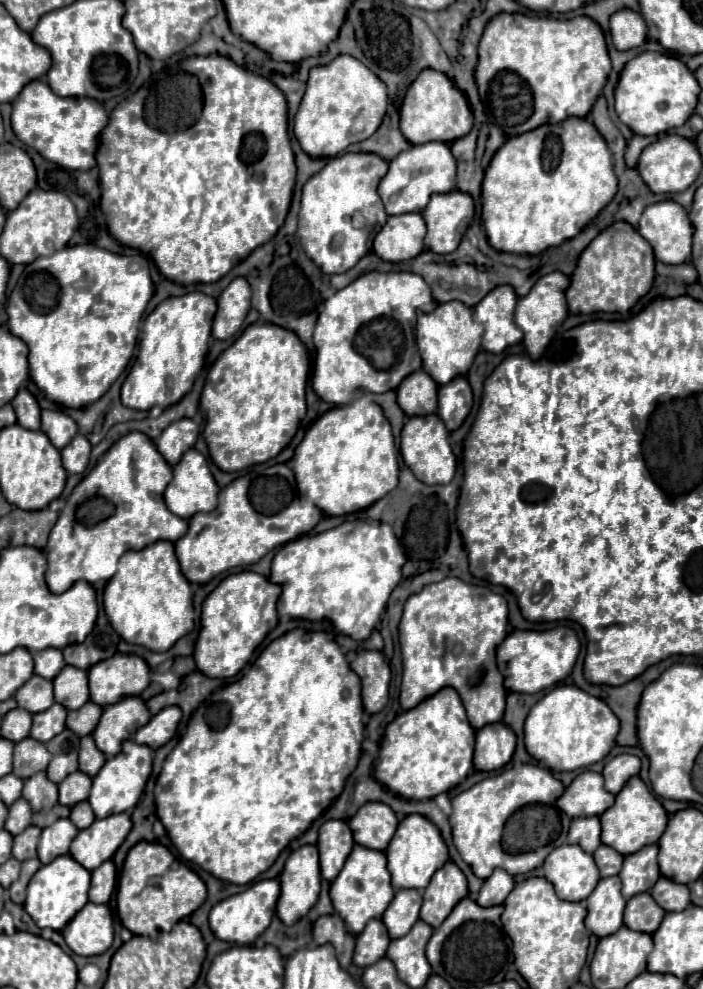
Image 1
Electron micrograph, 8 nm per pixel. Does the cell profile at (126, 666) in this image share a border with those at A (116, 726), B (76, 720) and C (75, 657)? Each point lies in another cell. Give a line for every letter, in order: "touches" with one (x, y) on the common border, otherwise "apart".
A: touches (121, 698)
B: touches (96, 702)
C: touches (102, 659)

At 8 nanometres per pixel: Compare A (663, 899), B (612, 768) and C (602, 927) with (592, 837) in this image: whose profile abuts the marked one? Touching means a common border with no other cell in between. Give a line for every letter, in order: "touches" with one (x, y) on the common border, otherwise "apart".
A: apart
B: apart
C: apart

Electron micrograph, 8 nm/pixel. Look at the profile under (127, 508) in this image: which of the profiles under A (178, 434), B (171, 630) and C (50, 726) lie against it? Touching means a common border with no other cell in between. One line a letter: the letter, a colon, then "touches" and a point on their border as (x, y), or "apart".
A: touches (162, 455)
B: touches (136, 549)
C: apart

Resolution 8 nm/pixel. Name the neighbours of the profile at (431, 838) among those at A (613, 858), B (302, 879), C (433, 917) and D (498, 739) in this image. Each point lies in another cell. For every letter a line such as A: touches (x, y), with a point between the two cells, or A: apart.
A: apart
B: apart
C: touches (434, 873)
D: apart

